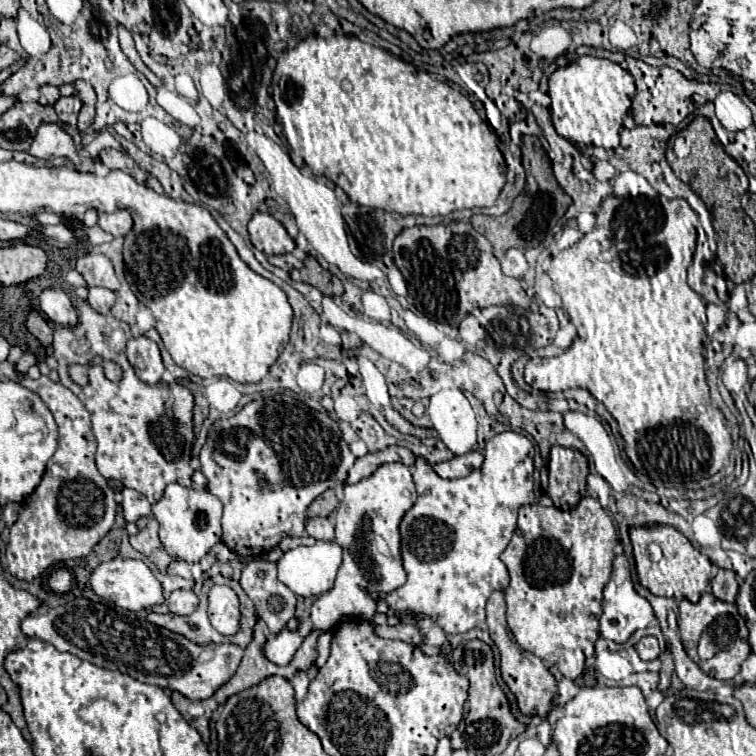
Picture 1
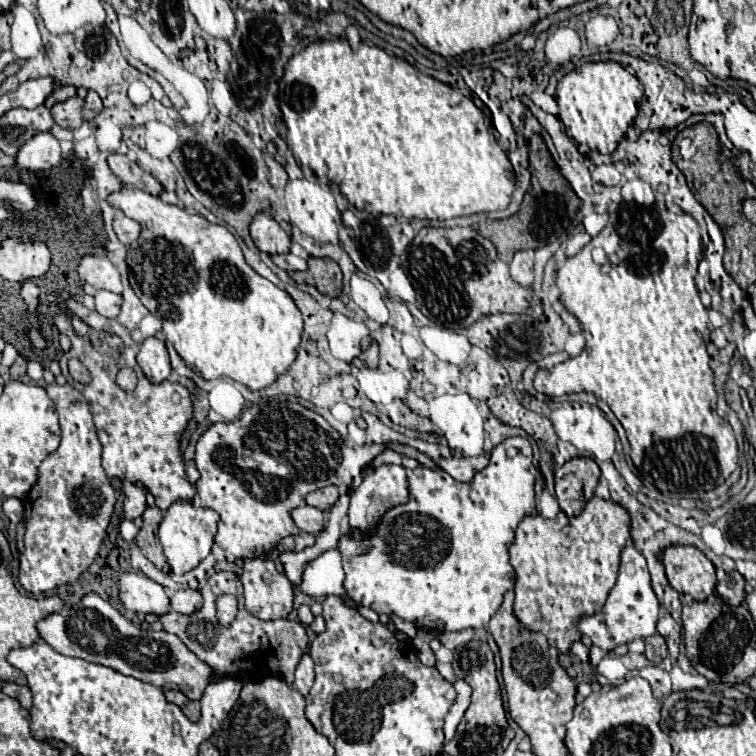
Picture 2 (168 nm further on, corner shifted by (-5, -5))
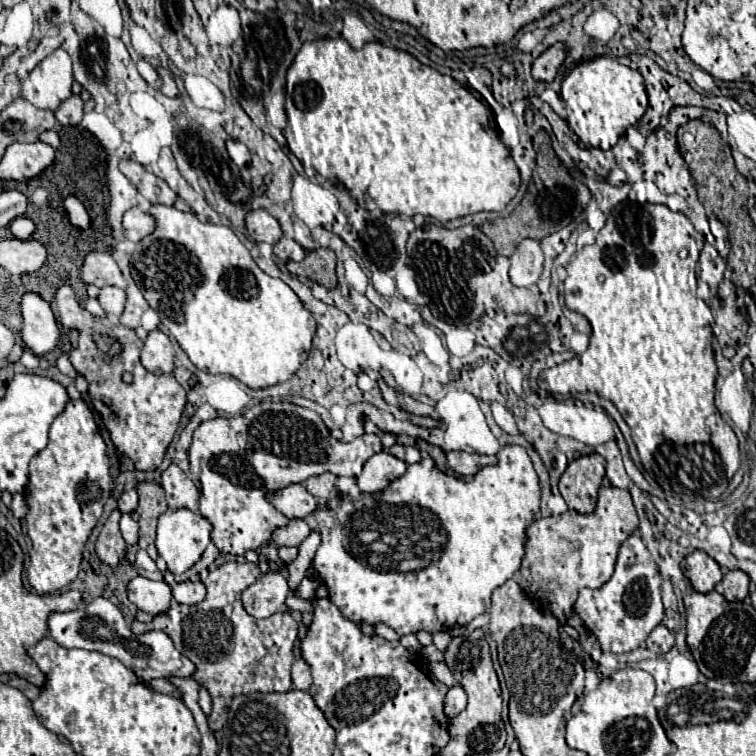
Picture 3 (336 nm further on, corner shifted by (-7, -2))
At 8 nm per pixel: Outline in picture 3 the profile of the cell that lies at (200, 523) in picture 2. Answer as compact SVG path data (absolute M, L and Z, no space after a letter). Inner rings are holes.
M181 508L181 510L167 510L161 518L159 518L159 524L157 524L157 540L155 540L155 546L157 546L157 552L159 556L165 560L167 564L167 570L173 572L173 574L181 574L185 572L187 568L191 568L199 558L201 554L205 552L207 544L211 542L209 534L211 534L211 522L207 522L201 514L197 512L191 512L187 508Z

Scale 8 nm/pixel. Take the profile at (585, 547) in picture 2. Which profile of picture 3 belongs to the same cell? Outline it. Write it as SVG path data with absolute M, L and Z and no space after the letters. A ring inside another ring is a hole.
M603 486L599 490L597 508L591 514L567 510L565 514L535 520L527 528L525 558L519 568L519 584L525 594L549 608L549 612L565 624L575 604L579 586L599 588L615 570L615 558L621 542L639 526L639 518L629 490Z

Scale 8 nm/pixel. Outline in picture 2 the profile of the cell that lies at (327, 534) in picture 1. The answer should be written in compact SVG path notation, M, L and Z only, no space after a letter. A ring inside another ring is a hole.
M301 505L301 507L297 507L291 515L293 515L293 521L297 523L297 527L299 527L303 533L319 535L319 533L325 529L325 513L319 511L319 509L315 509L315 507Z

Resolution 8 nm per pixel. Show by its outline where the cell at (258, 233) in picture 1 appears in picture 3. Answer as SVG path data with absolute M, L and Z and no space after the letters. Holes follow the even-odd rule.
M263 208L251 210L245 216L245 228L247 228L247 234L255 242L275 244L275 242L279 242L279 238L283 238L283 232L281 232L279 222L267 210L263 210Z

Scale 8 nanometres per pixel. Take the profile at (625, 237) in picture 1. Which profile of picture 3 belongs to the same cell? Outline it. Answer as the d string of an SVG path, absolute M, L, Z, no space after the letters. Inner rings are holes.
M621 202L617 204L605 226L601 228L601 232L597 234L597 240L593 246L585 246L581 252L575 254L575 260L571 264L567 264L567 280L565 280L565 292L563 292L563 298L565 298L565 306L569 310L575 310L579 314L583 314L591 326L593 326L593 332L591 332L591 342L589 342L589 348L567 360L567 362L561 362L549 370L543 370L539 374L539 388L547 390L549 394L567 394L567 392L597 392L601 398L607 398L615 404L615 408L621 412L623 420L629 424L631 428L631 436L633 436L633 442L639 450L639 456L641 456L641 464L645 466L647 474L663 488L663 492L667 496L671 494L677 494L677 496L689 496L689 498L705 498L705 500L711 500L711 498L719 498L725 490L727 490L727 484L729 480L733 478L733 474L739 470L739 444L737 444L737 436L735 432L731 430L731 426L727 426L719 414L719 410L715 408L715 402L713 402L713 394L715 394L715 378L717 378L717 366L715 366L715 358L713 358L713 330L711 330L711 322L713 322L713 314L711 314L711 308L701 300L697 298L695 294L695 288L697 288L697 272L695 272L695 266L697 266L697 260L699 260L699 250L703 248L703 242L705 242L705 236L701 232L697 232L691 224L691 220L681 214L681 212L671 212L665 204L637 204L637 202Z

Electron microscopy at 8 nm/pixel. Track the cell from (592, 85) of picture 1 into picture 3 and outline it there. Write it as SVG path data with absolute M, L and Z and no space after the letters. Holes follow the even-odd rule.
M595 58L587 64L575 66L561 84L561 98L567 108L567 124L581 138L585 146L609 150L625 134L629 126L635 126L647 110L647 92L643 76L629 66L611 58Z

